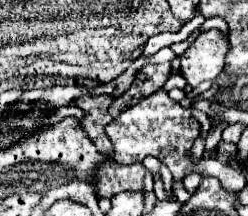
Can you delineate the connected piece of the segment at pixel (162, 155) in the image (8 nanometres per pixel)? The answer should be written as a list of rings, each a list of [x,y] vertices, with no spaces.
[[[165,89],[155,91],[151,97],[141,99],[141,103],[123,111],[105,127],[105,131],[113,141],[113,159],[117,163],[141,163],[145,155],[153,155],[169,167],[175,181],[183,181],[193,171],[197,171],[201,177],[207,177],[207,173],[193,169],[193,163],[197,159],[189,157],[193,141],[199,137],[199,121],[191,115],[191,109],[185,109],[181,103],[169,99],[169,93]]]

